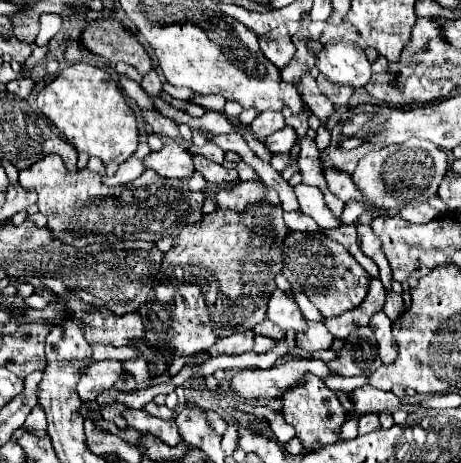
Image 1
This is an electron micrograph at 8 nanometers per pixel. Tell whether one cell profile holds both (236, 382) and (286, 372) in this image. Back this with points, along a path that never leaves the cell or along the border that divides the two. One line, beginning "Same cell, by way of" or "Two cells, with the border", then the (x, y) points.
Same cell, by way of (263, 379)

